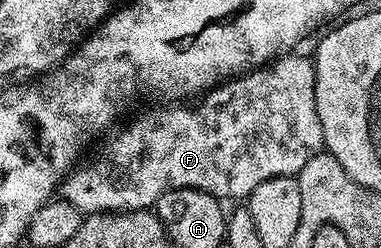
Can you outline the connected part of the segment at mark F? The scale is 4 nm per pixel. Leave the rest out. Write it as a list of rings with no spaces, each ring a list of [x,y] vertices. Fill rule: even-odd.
[[[285,53],[263,69],[249,71],[211,88],[203,96],[204,103],[197,107],[173,106],[176,107],[173,111],[162,112],[145,131],[140,123],[122,128],[109,143],[97,149],[93,159],[85,158],[65,175],[62,198],[84,215],[100,215],[104,211],[151,208],[163,191],[175,187],[193,187],[221,201],[244,201],[262,181],[283,175],[299,176],[306,161],[324,147],[324,138],[314,97],[316,64],[309,56],[307,59],[296,54]]]

